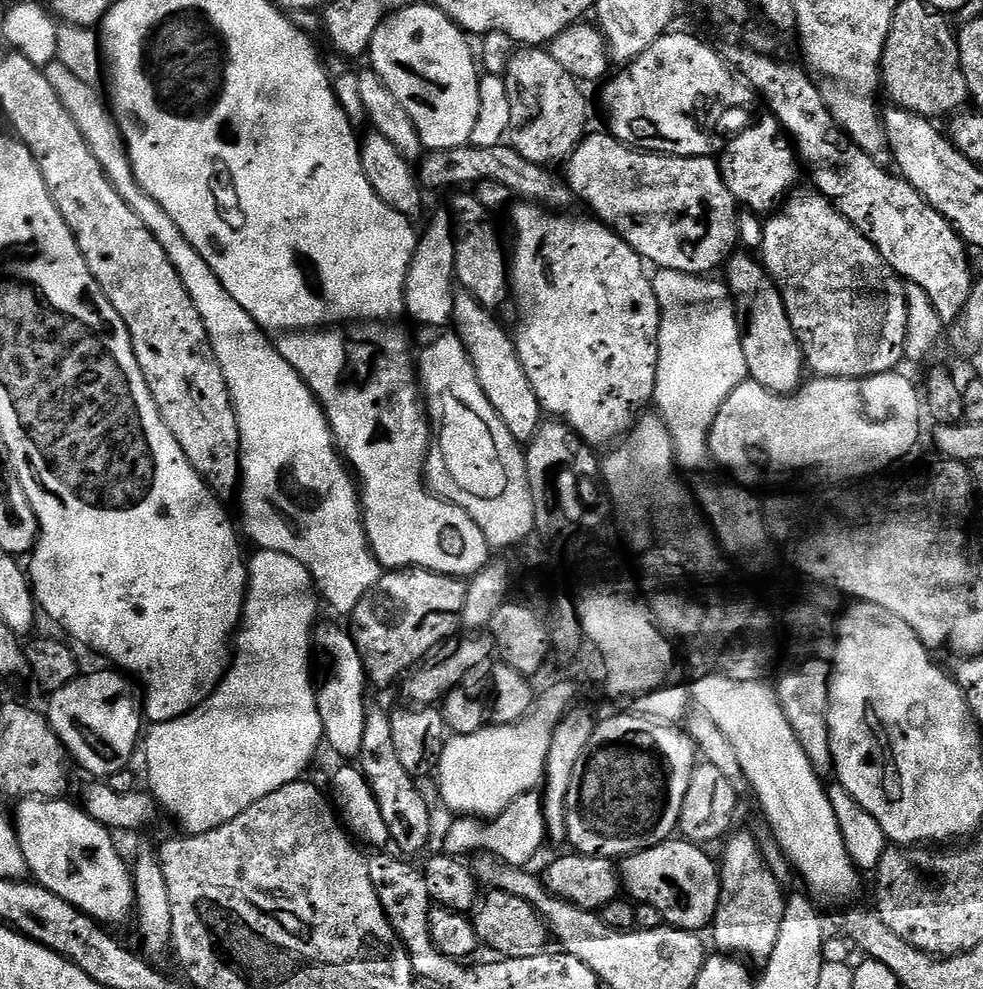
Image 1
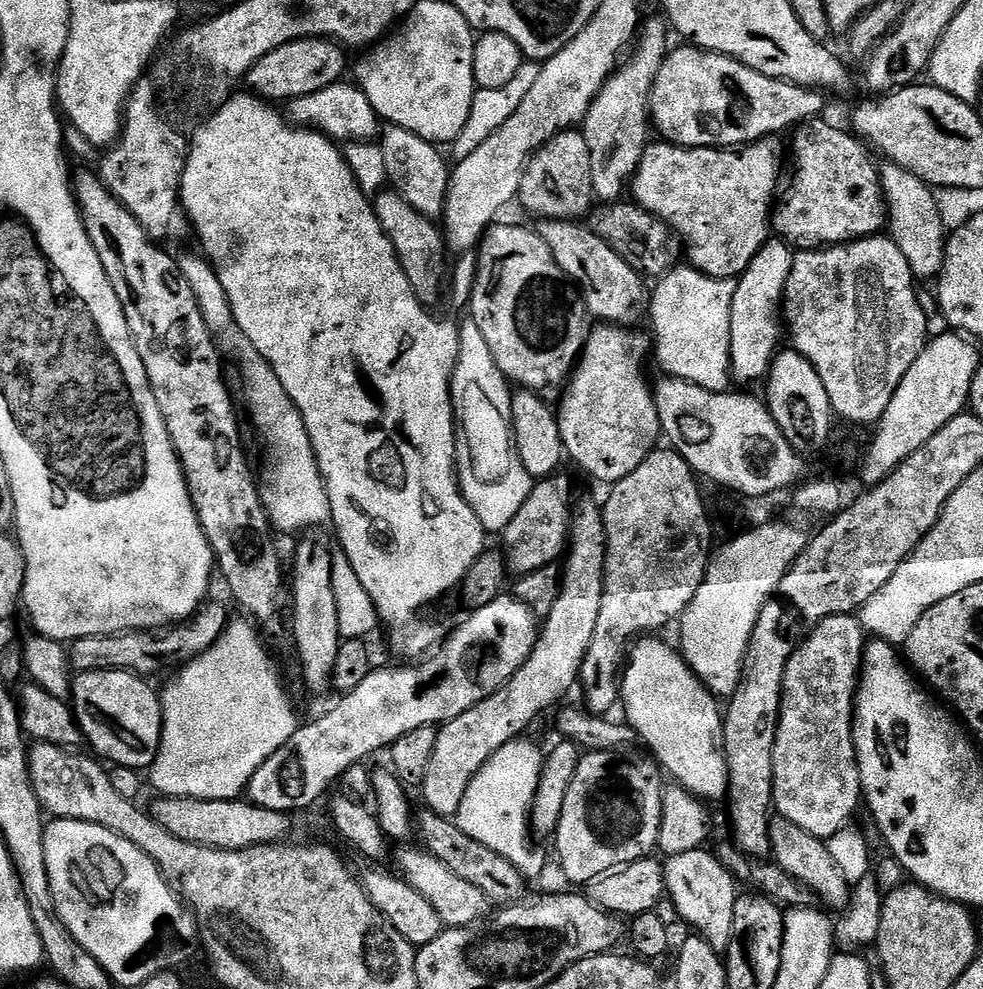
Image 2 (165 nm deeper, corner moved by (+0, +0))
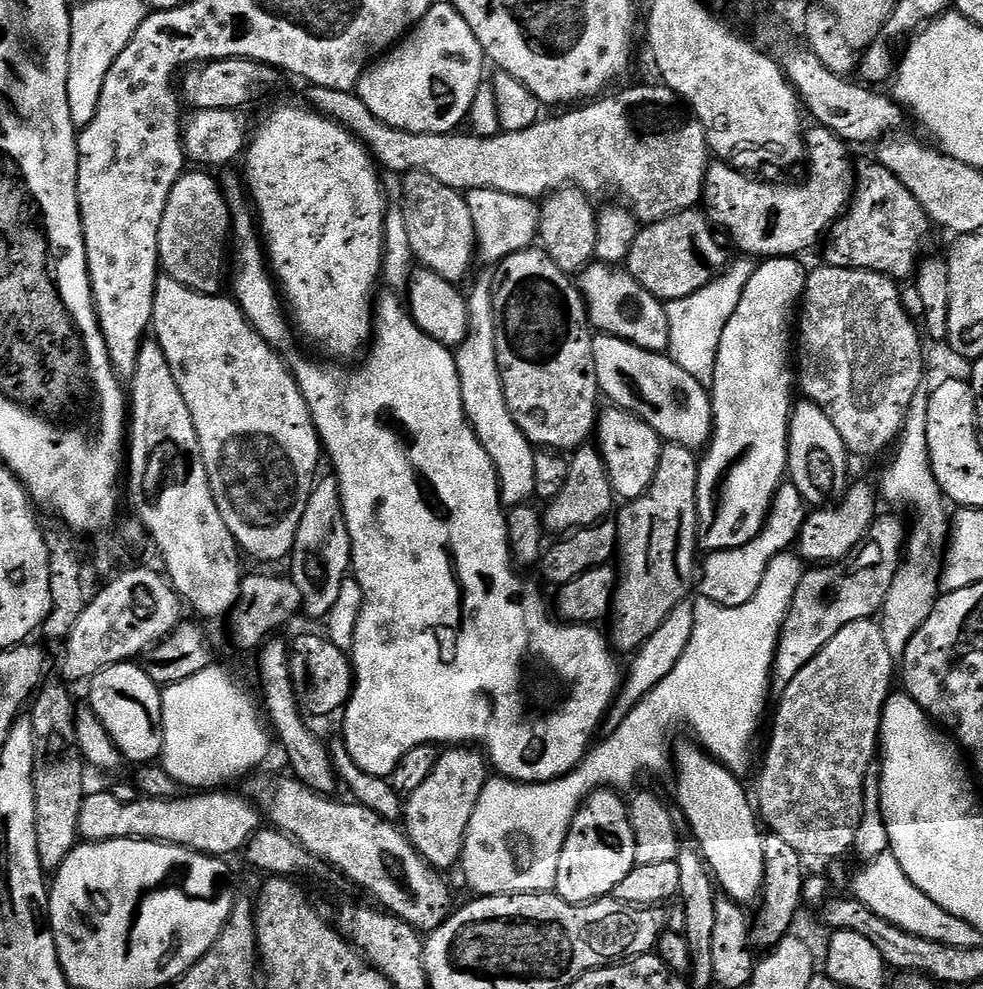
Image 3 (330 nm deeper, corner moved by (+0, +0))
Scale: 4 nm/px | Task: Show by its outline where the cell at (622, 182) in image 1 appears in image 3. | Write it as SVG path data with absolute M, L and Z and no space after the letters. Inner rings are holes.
M812 126L807 129L804 146L808 181L801 188L796 184L767 184L764 180L756 180L760 178L755 175L731 168L729 164L709 163L704 179L703 211L717 229L725 228L732 235L733 242L744 251L741 253L745 257L799 257L799 252L814 247L816 243L819 245L825 239L826 233L851 204L854 195L854 163L852 164L851 158L848 157L850 148L846 141L841 136L836 136L829 128Z

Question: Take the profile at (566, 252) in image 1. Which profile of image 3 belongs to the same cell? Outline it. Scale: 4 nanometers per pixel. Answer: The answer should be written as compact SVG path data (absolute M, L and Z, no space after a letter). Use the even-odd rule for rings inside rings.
M615 406L606 408L599 413L594 436L595 439L600 439L598 447L601 454L604 455L612 491L619 499L621 496L621 501L637 500L639 496L646 494L646 490L658 470L662 447L660 435L645 420L632 412L627 412L625 408Z

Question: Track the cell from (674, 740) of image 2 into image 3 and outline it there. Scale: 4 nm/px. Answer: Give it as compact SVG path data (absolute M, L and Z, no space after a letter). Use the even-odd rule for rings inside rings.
M677 743L674 748L675 799L692 827L691 839L723 895L741 906L755 900L757 903L764 891L764 836L749 789L747 792L740 785L741 777L705 752L699 743L691 743Z

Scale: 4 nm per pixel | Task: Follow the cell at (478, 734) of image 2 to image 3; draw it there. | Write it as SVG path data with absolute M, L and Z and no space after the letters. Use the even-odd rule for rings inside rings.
M448 746L441 751L434 774L430 774L414 794L407 796L402 808L402 824L408 839L427 864L445 870L461 863L466 830L488 779L490 764L483 751L472 746Z

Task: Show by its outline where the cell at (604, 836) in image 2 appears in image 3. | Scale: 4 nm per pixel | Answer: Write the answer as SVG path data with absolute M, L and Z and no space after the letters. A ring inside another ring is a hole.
M597 790L581 804L558 858L555 895L571 904L588 904L615 893L618 882L630 874L636 863L634 830L625 797L616 790Z

